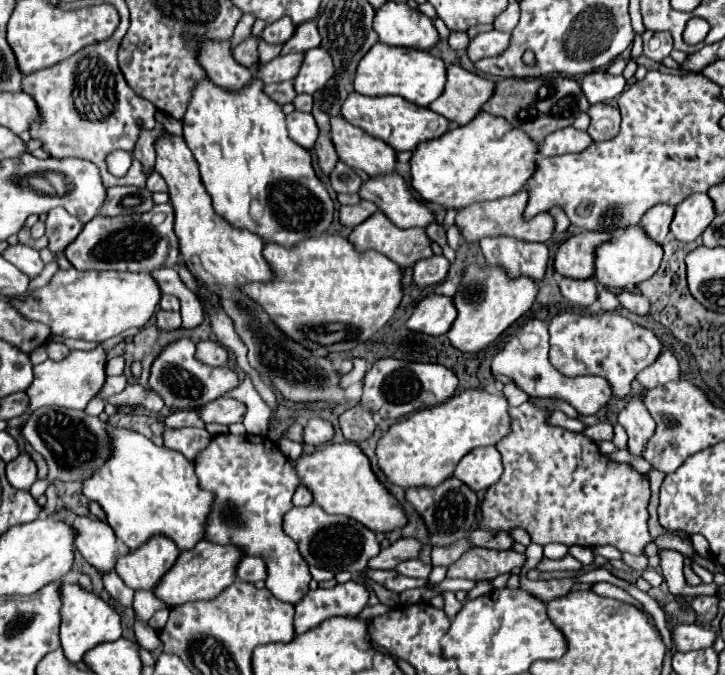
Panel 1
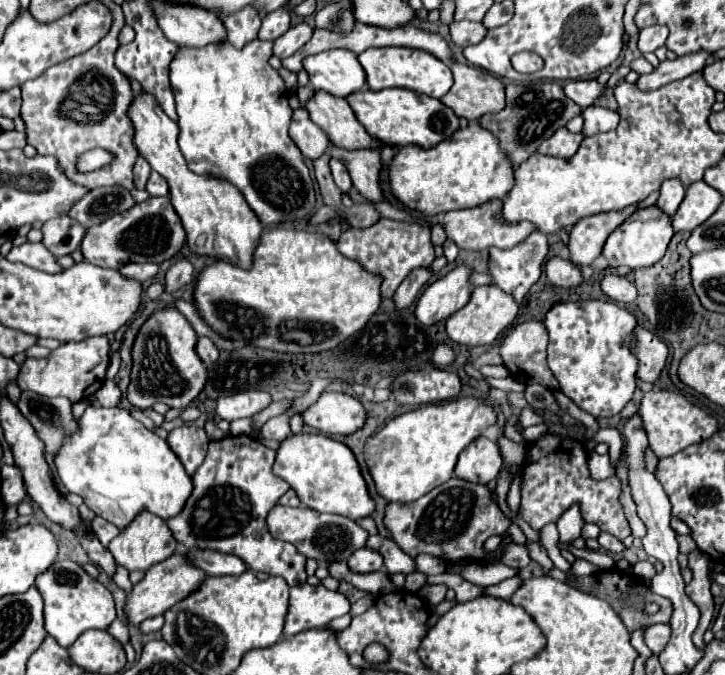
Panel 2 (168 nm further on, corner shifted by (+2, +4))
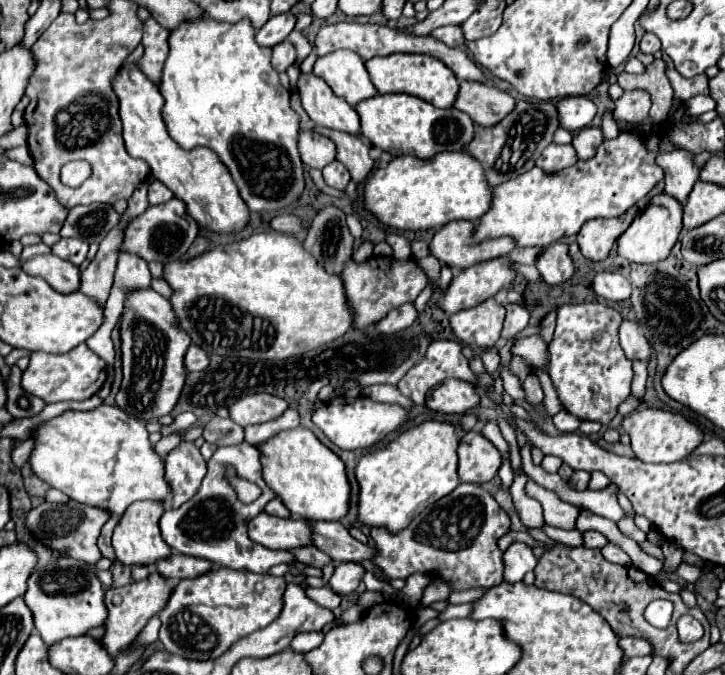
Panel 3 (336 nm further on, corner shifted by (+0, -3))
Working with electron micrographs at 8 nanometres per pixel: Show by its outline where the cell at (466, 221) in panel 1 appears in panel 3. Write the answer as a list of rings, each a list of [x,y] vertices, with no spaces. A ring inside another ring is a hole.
[[[450,221],[444,225],[430,241],[430,255],[434,255],[440,263],[460,269],[468,269],[474,263],[504,257],[514,249],[514,241],[510,237],[476,241],[472,237],[474,223],[472,221]]]

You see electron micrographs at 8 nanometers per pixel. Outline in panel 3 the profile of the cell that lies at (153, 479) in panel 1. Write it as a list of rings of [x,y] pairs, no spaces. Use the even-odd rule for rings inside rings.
[[[102,403],[92,411],[64,411],[34,427],[30,437],[34,439],[32,473],[78,503],[122,515],[134,501],[164,501],[170,497],[170,487],[164,481],[164,461],[148,441],[144,423],[128,417],[120,407]]]

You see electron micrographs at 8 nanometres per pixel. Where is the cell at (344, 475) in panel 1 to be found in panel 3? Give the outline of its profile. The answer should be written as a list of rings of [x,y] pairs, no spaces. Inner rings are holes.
[[[296,427],[276,433],[260,447],[262,479],[282,499],[282,503],[302,519],[338,521],[348,511],[350,485],[346,479],[344,463],[316,435],[306,427]]]

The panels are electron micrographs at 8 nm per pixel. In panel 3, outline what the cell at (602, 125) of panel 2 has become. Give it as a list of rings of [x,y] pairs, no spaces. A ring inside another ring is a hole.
[[[586,127],[586,129],[578,131],[578,135],[572,141],[572,145],[578,153],[578,159],[582,159],[582,161],[592,159],[596,155],[596,149],[600,143],[602,143],[602,131],[594,129],[594,127]]]

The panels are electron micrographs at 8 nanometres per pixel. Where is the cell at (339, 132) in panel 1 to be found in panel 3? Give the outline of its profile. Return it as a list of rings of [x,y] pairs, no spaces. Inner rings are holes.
[[[302,73],[298,79],[298,93],[302,107],[316,125],[352,135],[360,133],[358,113],[342,97],[336,97],[324,79],[314,73]]]

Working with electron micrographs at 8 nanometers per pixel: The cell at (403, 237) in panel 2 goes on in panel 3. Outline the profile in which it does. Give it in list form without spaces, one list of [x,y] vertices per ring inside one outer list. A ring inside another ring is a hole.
[[[372,257],[366,263],[346,263],[342,271],[344,293],[348,295],[348,305],[352,311],[352,329],[366,329],[368,325],[382,319],[390,309],[414,301],[428,279],[424,271],[414,261],[398,261],[390,257]]]

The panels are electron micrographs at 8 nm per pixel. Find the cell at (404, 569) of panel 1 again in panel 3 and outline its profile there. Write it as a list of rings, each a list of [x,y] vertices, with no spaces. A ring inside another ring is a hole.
[[[306,521],[312,527],[312,545],[330,555],[336,563],[360,561],[374,555],[374,547],[356,541],[338,521]]]

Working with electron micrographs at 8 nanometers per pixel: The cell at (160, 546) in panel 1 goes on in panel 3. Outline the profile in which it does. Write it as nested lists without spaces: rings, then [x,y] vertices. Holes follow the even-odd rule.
[[[136,501],[128,511],[120,517],[118,525],[114,527],[112,545],[116,551],[116,559],[124,565],[152,565],[158,559],[164,559],[172,553],[172,549],[160,539],[158,519],[164,513],[164,505],[156,501]]]

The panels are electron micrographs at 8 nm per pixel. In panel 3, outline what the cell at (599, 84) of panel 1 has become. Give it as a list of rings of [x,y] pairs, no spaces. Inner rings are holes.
[[[564,97],[556,103],[560,129],[576,133],[588,127],[596,115],[596,105],[588,97]]]

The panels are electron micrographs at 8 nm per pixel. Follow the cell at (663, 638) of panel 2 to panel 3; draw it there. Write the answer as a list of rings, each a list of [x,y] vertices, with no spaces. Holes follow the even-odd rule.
[[[624,637],[620,639],[620,647],[624,651],[624,657],[638,657],[638,655],[652,655],[652,645],[646,639],[636,637]]]

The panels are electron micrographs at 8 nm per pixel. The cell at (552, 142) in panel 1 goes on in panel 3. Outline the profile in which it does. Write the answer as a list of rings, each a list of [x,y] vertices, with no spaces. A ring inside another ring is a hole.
[[[552,143],[542,151],[536,165],[540,165],[540,169],[544,169],[546,173],[556,173],[566,167],[572,167],[576,161],[578,161],[578,157],[576,157],[576,151],[572,145]]]

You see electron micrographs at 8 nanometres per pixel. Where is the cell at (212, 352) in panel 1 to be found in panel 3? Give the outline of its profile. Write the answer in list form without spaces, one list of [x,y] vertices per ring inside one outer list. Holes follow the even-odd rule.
[[[190,345],[188,347],[188,351],[186,351],[186,355],[184,355],[184,367],[186,367],[186,371],[204,371],[206,367],[208,367],[208,363],[210,363],[210,359],[208,359],[208,355],[206,355],[206,351],[204,349],[200,349],[198,345]]]

